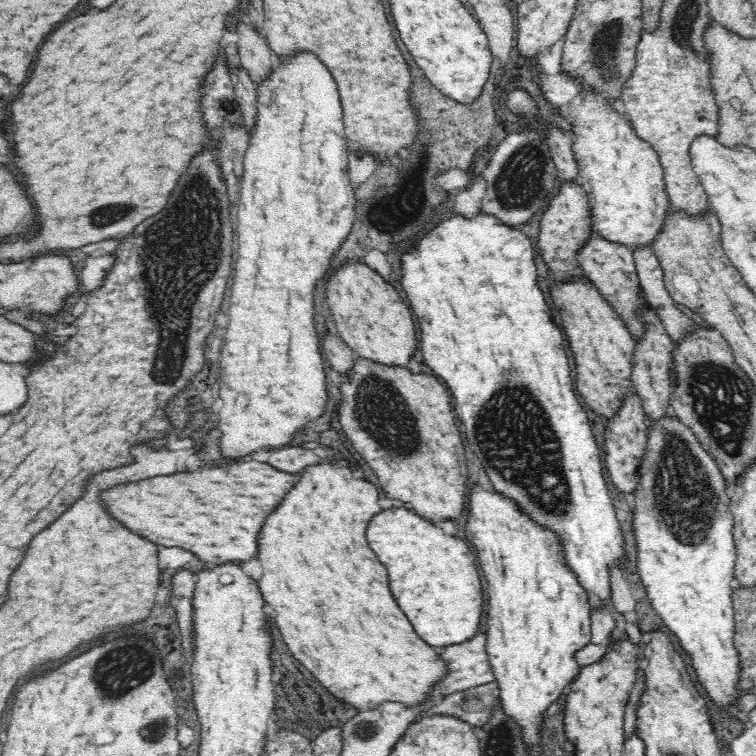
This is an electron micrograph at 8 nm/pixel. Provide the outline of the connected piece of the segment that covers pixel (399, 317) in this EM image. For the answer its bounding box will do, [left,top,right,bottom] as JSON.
[325,261,418,367]

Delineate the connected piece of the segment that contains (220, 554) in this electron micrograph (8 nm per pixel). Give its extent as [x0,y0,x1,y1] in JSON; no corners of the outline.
[104,462,300,564]

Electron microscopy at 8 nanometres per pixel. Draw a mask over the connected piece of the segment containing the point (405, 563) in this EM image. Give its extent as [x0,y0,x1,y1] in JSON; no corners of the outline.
[366,506,482,649]

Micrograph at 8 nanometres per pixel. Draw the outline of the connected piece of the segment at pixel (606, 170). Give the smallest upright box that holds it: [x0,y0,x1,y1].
[538,70,672,252]

